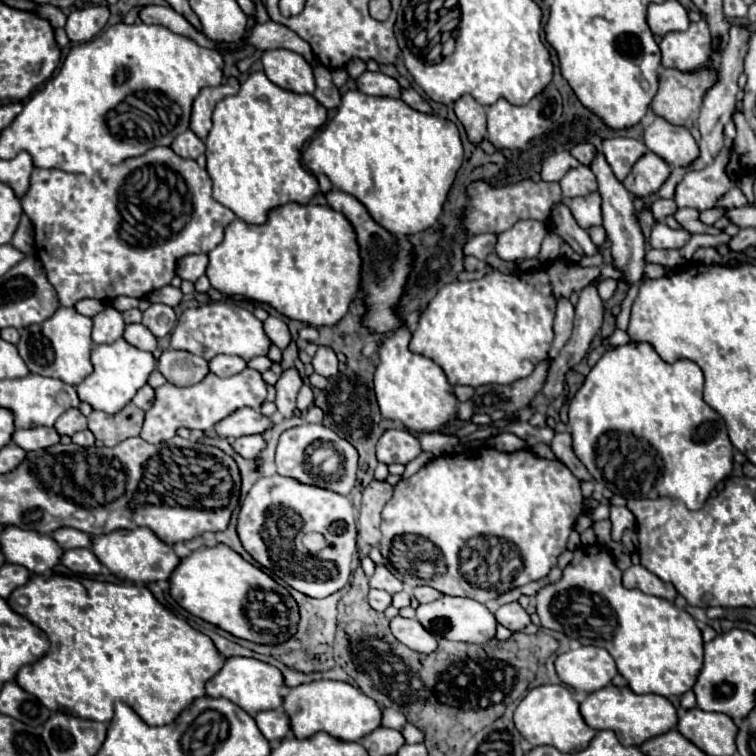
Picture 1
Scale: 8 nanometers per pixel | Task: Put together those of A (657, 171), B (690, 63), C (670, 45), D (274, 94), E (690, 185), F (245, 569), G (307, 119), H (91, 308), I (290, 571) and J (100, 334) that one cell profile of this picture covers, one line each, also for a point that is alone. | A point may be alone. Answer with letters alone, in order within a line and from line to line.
A
B C
D G
E
F
H
I
J

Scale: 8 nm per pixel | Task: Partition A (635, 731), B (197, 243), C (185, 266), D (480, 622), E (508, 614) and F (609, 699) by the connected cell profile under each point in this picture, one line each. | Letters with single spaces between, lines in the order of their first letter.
A F
B
C
D
E

